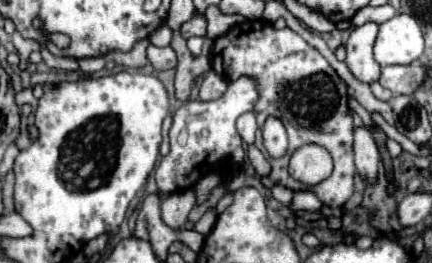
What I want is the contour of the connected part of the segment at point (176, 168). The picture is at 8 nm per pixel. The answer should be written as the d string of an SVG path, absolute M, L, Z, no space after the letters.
M246 75L230 81L226 93L216 101L186 101L172 117L170 151L160 159L160 165L156 167L156 183L160 195L178 193L196 185L200 177L204 177L228 159L232 159L236 165L242 165L242 137L238 135L234 123L242 113L252 111L256 101L258 85L252 77Z

